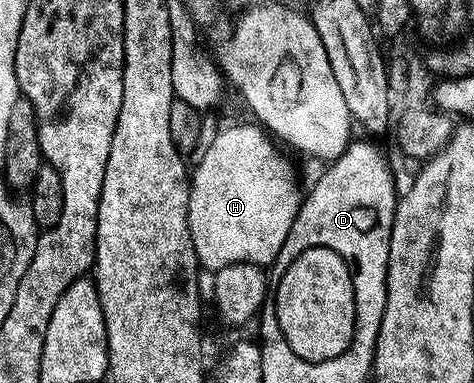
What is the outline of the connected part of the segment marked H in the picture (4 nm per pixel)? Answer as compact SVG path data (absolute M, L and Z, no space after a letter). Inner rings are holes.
M250 122L235 123L217 132L211 144L202 148L203 156L190 172L189 229L199 266L206 270L208 267L211 273L234 263L274 264L299 212L301 190L290 161L278 151L276 140L258 122Z

